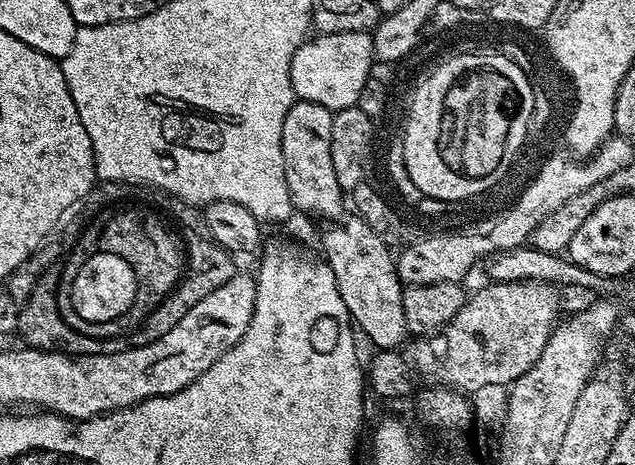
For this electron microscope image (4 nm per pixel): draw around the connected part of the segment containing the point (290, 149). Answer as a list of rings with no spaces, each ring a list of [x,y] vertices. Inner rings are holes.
[[[295,100],[293,107],[288,111],[288,115],[284,115],[284,131],[282,132],[282,154],[284,155],[284,175],[288,183],[288,195],[290,196],[291,206],[295,210],[298,209],[302,213],[311,213],[314,217],[334,217],[330,219],[338,219],[343,216],[342,213],[342,197],[344,191],[340,187],[340,183],[336,183],[336,171],[332,168],[332,119],[334,113],[331,110],[320,107],[320,103],[308,103],[307,101]]]

